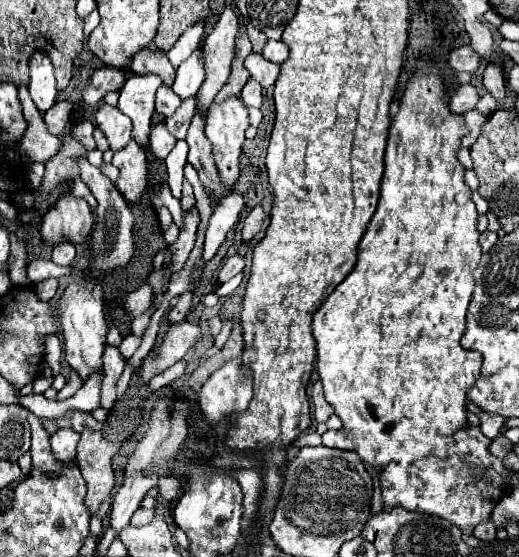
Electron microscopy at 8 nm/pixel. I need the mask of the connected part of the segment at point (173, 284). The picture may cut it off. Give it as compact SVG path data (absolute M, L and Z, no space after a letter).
M201 231L201 235L197 235L195 249L191 251L191 257L189 257L189 261L185 263L183 271L179 271L177 275L171 275L169 289L165 291L165 301L163 301L165 309L167 309L169 301L171 301L173 297L177 297L177 293L181 293L181 291L187 289L187 285L189 285L189 275L191 275L191 271L193 271L193 267L195 267L195 263L197 263L197 259L199 259L199 255L201 255L201 251L203 251L203 241L205 241L205 231Z

